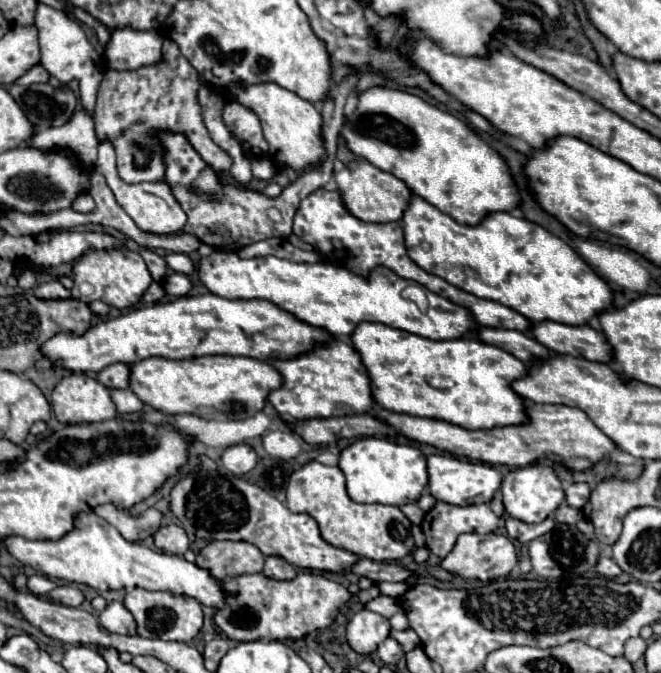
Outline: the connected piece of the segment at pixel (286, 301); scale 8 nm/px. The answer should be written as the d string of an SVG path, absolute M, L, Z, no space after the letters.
M215 250L215 256L207 256L203 258L203 266L199 268L199 278L201 282L207 286L209 292L223 296L223 298L241 298L241 300L251 300L251 298L261 298L267 302L273 302L275 306L279 306L281 310L293 314L297 320L327 330L331 336L349 336L353 332L353 328L359 322L381 322L385 326L397 328L397 330L405 330L423 338L431 338L431 340L451 340L451 338L459 338L463 334L467 334L467 330L471 330L471 326L477 326L475 320L471 318L469 310L463 310L461 306L451 304L449 300L425 290L427 300L429 300L429 308L427 312L419 312L419 308L405 300L401 296L403 288L407 288L411 282L399 278L395 272L387 270L385 266L377 266L369 278L361 278L355 276L353 272L349 272L343 266L331 264L331 262L317 262L317 264L297 264L297 262L289 262L283 258L275 258L275 256L267 256L267 258L249 258L243 260L239 258L235 252L223 252L223 250Z

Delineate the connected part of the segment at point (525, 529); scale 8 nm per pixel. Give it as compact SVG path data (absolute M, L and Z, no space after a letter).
M507 516L507 534L509 534L511 540L519 540L521 544L545 536L547 532L553 530L553 526L555 526L555 518L553 516L549 516L547 520L543 520L539 524L527 524L527 522L521 522L517 518Z

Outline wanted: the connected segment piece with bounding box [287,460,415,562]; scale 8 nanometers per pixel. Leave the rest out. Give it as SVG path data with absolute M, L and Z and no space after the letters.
M313 460L293 472L287 486L287 506L291 512L303 512L315 518L323 540L329 544L375 562L401 560L415 548L409 518L397 506L353 502L345 490L345 476L337 466L325 466Z

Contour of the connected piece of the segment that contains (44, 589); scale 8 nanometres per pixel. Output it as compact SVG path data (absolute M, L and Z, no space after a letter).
M35 574L35 576L29 576L27 580L27 588L29 592L37 594L37 596L43 596L43 594L49 594L57 584L53 580L49 580L47 576L41 576L41 574Z

